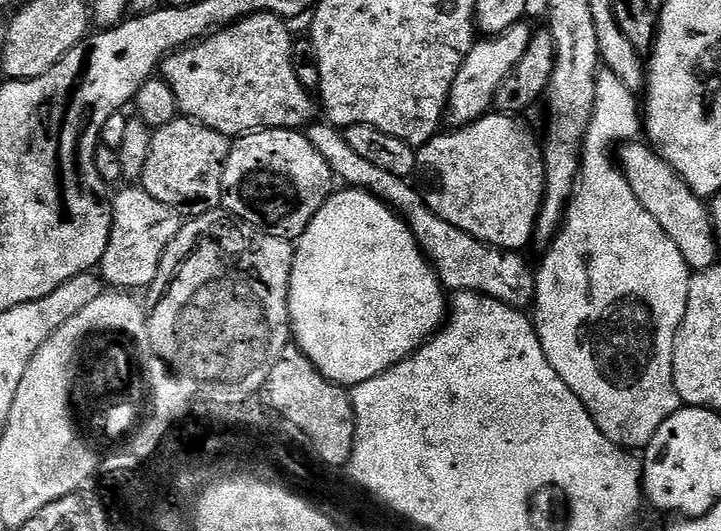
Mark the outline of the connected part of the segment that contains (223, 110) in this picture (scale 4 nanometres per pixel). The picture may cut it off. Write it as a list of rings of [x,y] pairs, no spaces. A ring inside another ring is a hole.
[[[255,12],[245,20],[238,20],[227,28],[219,29],[202,40],[165,56],[162,61],[162,79],[174,92],[176,107],[181,117],[196,120],[210,130],[229,138],[239,138],[249,132],[265,128],[303,129],[313,123],[318,104],[313,93],[298,82],[292,65],[294,36],[288,33],[283,19],[272,12]]]

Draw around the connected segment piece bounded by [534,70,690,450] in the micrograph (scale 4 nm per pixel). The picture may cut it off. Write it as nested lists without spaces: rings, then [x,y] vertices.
[[[607,70],[596,73],[594,114],[588,127],[588,134],[584,139],[584,155],[580,157],[580,179],[576,181],[576,188],[568,202],[568,210],[564,213],[564,222],[560,225],[560,231],[557,232],[552,243],[547,245],[545,252],[548,253],[545,254],[540,268],[538,264],[535,269],[534,313],[536,312],[536,316],[534,315],[534,323],[538,338],[544,341],[542,350],[550,362],[550,366],[554,366],[554,370],[558,370],[558,378],[562,378],[562,382],[566,382],[566,386],[570,386],[570,390],[574,390],[574,394],[578,394],[578,398],[586,406],[590,418],[594,418],[598,430],[602,430],[602,434],[607,440],[625,450],[647,448],[648,443],[654,438],[658,426],[662,426],[662,422],[666,422],[666,418],[681,407],[678,394],[674,390],[672,363],[674,362],[674,338],[680,329],[680,317],[686,314],[690,279],[689,266],[685,263],[680,251],[674,246],[674,242],[670,242],[666,230],[662,230],[662,226],[658,226],[658,222],[654,222],[654,218],[650,218],[650,214],[646,214],[646,210],[642,210],[642,202],[638,202],[638,198],[634,198],[634,190],[630,190],[630,182],[626,182],[623,172],[614,163],[612,144],[620,146],[641,135],[642,104],[636,99],[638,99],[637,95],[629,91],[626,84],[622,82],[622,78],[614,78],[614,74]]]

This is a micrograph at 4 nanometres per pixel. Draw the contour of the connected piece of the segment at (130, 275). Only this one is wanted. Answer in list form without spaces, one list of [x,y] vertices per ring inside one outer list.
[[[124,186],[119,189],[120,193],[115,193],[114,199],[111,201],[112,206],[112,229],[110,230],[110,242],[106,246],[106,254],[103,258],[100,259],[98,265],[99,275],[102,277],[105,285],[109,289],[112,290],[136,290],[132,288],[144,288],[147,284],[150,286],[156,284],[156,276],[158,274],[158,266],[162,262],[163,252],[166,250],[168,246],[170,246],[170,242],[175,236],[179,233],[179,230],[182,225],[181,217],[171,208],[170,206],[162,206],[162,202],[158,202],[154,198],[150,198],[150,194],[146,194],[146,190],[143,186]]]

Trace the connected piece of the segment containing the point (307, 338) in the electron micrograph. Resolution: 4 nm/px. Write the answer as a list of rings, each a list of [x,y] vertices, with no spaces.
[[[350,187],[333,191],[295,245],[288,287],[294,344],[333,384],[370,382],[370,378],[401,364],[440,331],[449,311],[446,289],[412,231],[393,209],[369,192]]]

